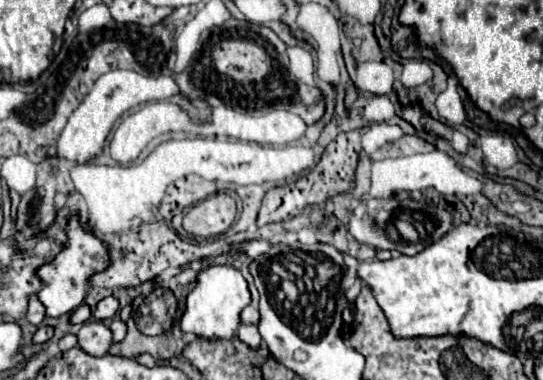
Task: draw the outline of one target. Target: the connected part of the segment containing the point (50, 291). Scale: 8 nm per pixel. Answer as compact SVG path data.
M72 215L68 221L68 245L56 255L54 261L46 263L40 267L38 275L44 281L40 295L40 301L46 307L46 315L48 317L62 317L66 313L72 313L76 307L80 307L84 303L86 297L86 289L88 289L88 279L92 275L92 271L84 265L84 241L88 237L88 231L82 229L82 225L78 223L78 215Z

